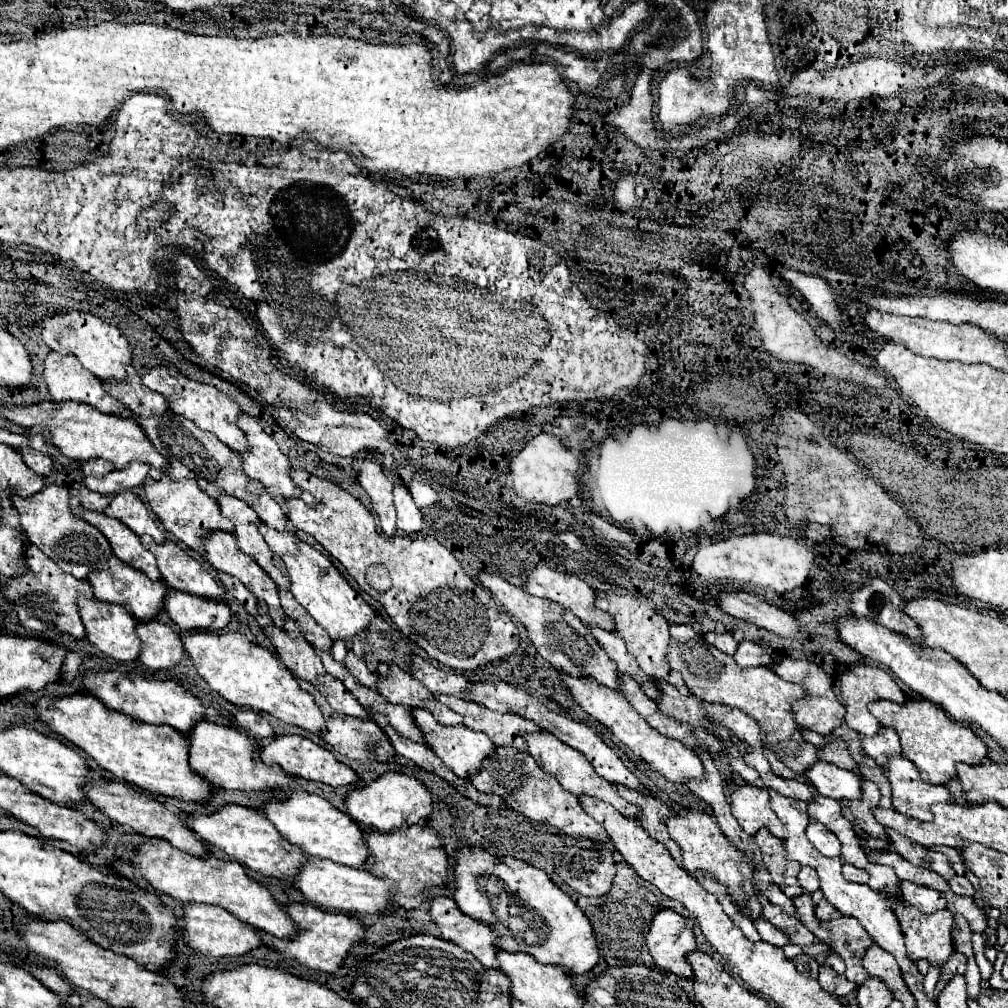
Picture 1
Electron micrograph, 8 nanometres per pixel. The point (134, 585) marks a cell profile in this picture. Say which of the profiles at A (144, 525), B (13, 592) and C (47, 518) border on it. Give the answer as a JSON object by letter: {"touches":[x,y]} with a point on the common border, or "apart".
{"A":"apart","B":{"touches":[91,587]},"C":{"touches":[100,568]}}

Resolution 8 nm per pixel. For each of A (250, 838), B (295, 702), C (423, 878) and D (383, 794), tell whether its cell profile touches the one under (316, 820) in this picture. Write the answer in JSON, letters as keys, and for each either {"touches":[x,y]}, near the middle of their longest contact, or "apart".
{"A":{"touches":[281,834]},"B":"apart","C":{"touches":[366,847]},"D":{"touches":[355,820]}}

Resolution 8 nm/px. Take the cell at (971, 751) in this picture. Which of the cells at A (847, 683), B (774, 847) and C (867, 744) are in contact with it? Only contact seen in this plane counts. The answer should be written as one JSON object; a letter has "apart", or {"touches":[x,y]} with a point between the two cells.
{"A":{"touches":[878,700]},"B":"apart","C":{"touches":[897,736]}}

